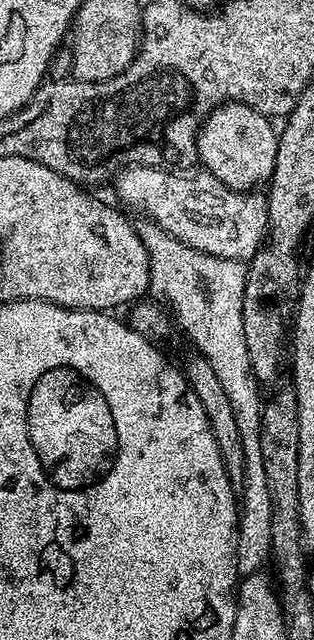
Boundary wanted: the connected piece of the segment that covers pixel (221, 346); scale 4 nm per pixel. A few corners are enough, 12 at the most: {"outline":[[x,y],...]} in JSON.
{"outline":[[151,221],[148,293],[211,364],[245,461],[237,573],[270,557],[263,397],[243,336],[247,266]]}

